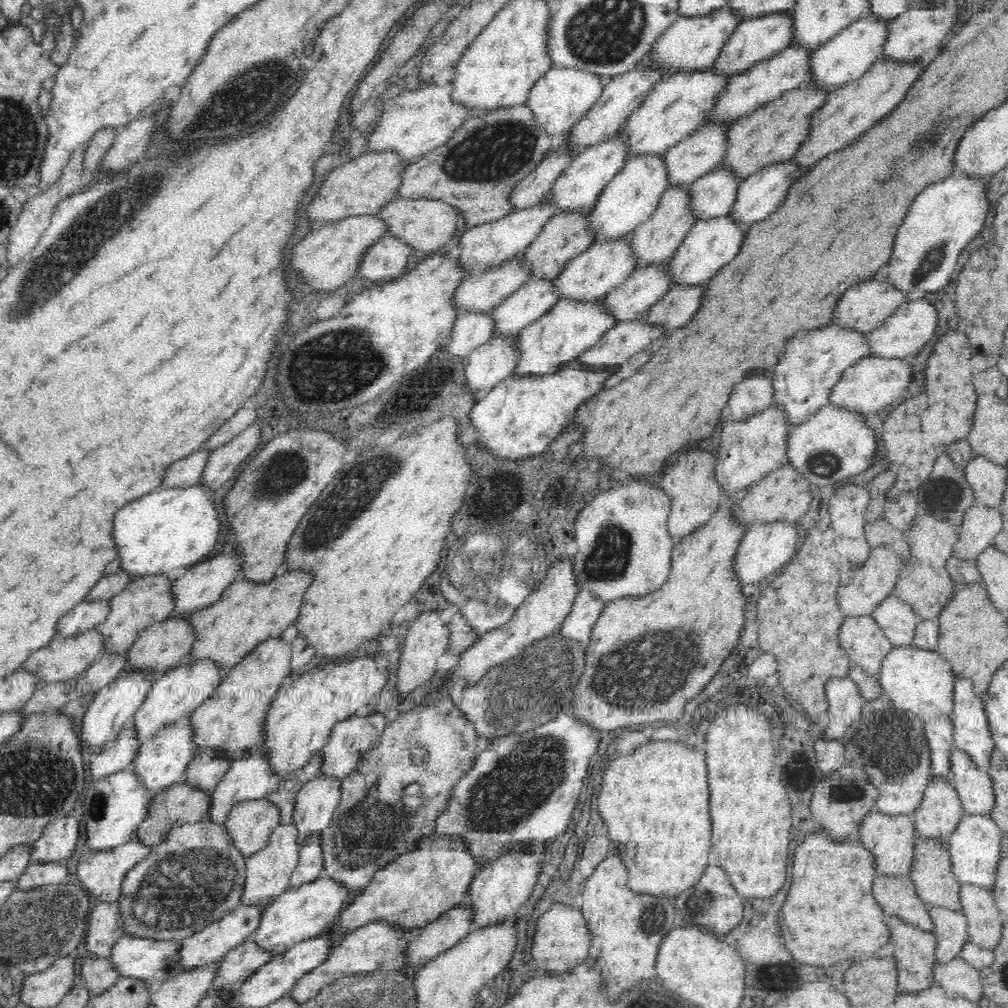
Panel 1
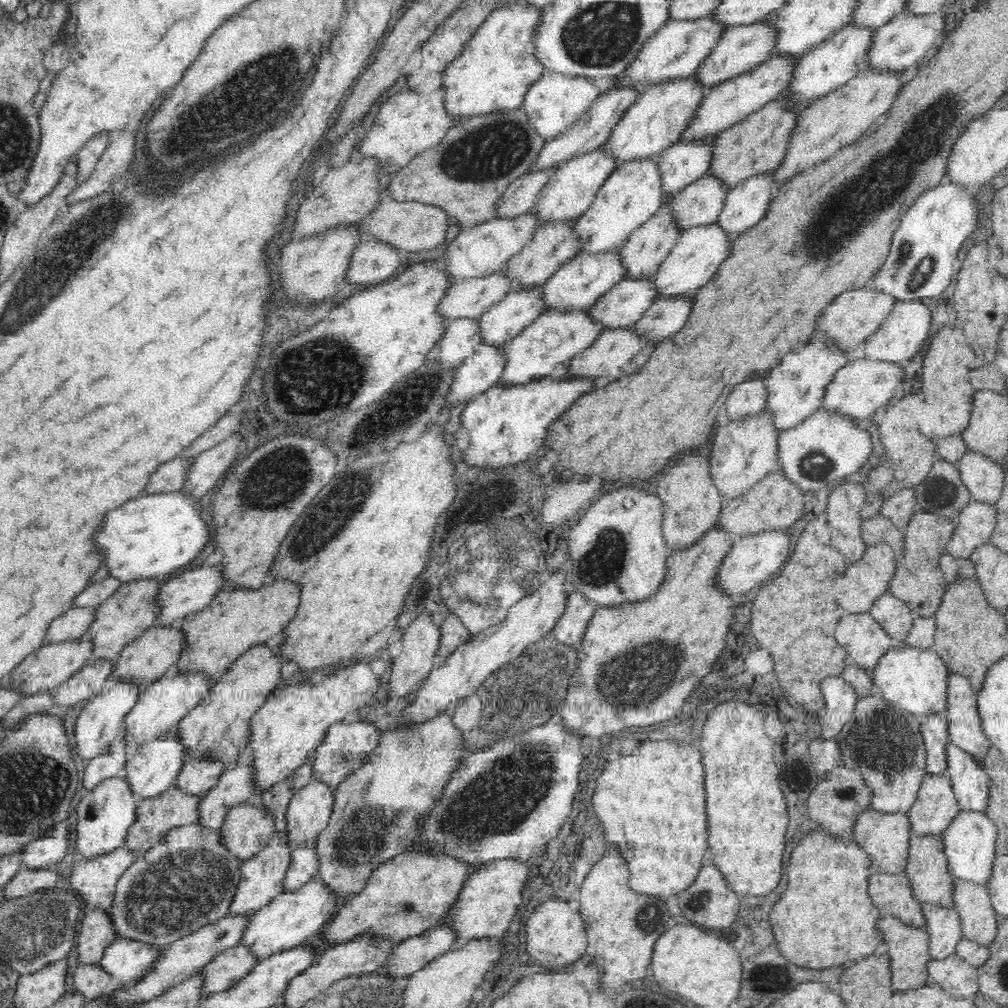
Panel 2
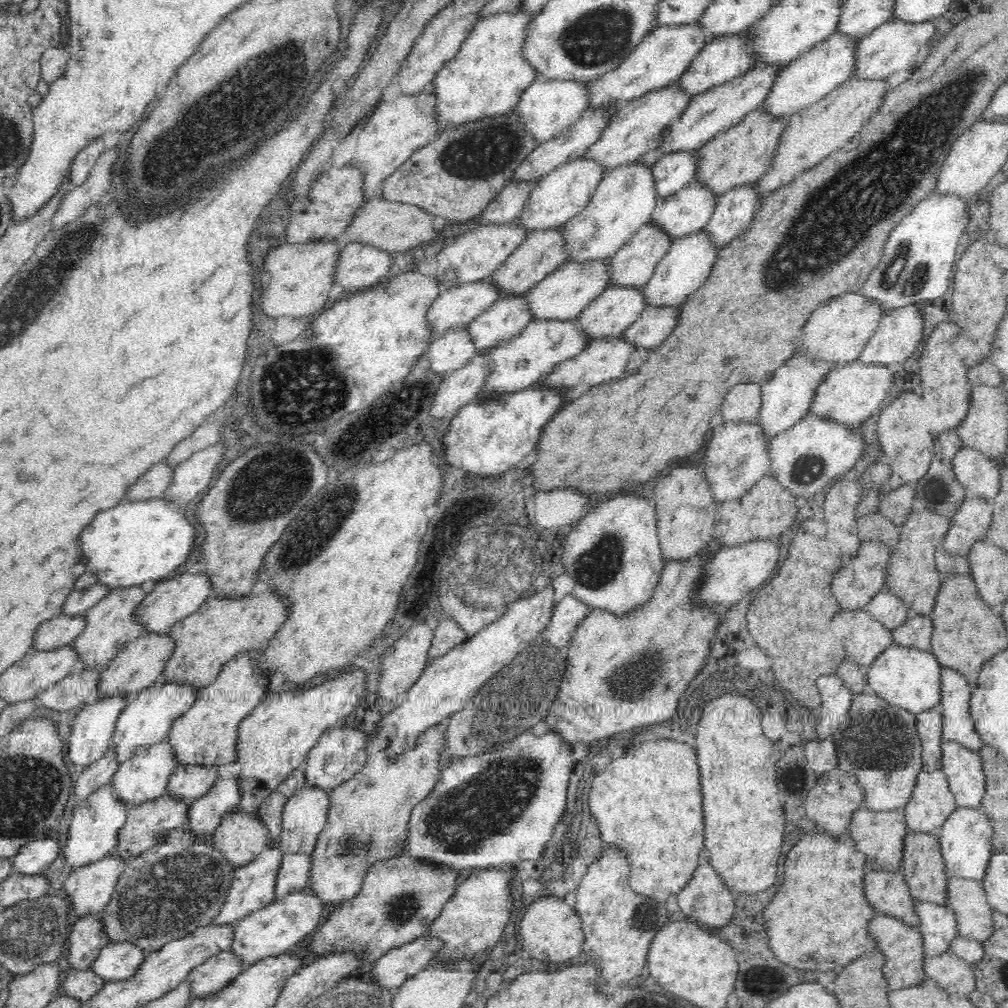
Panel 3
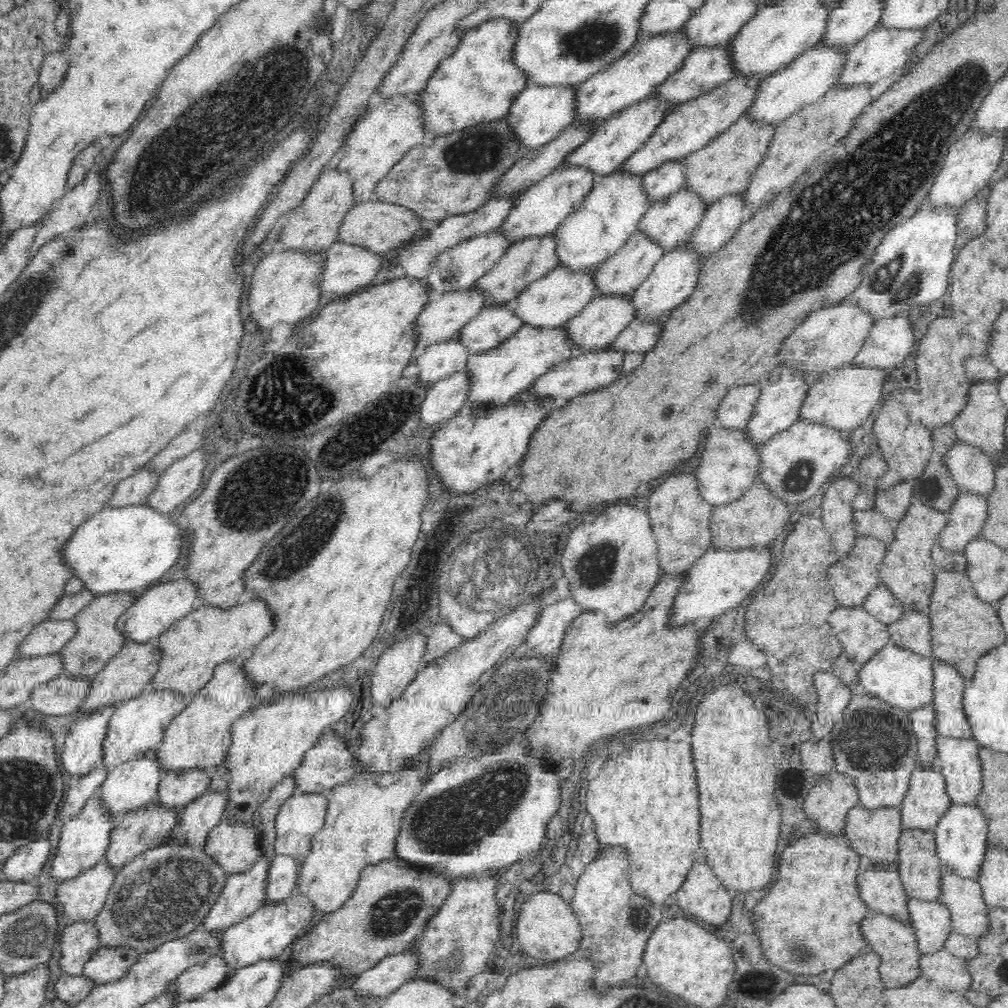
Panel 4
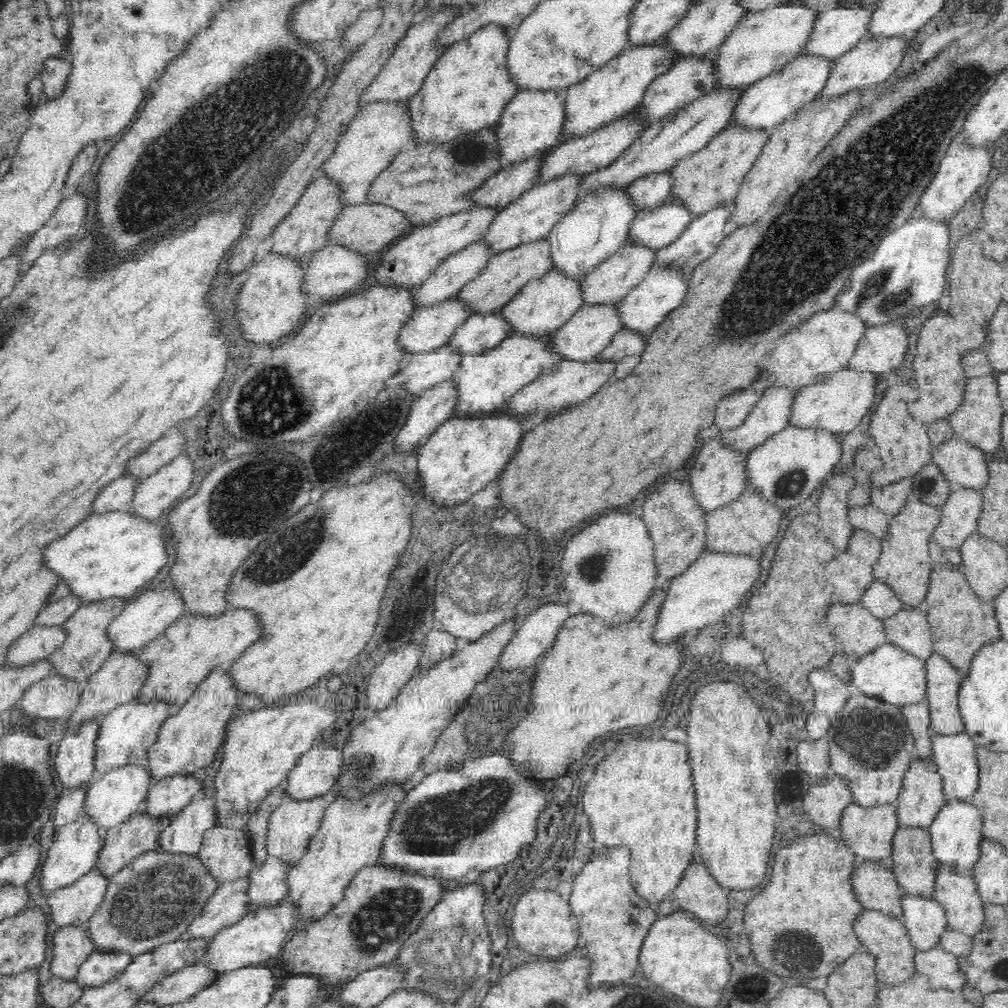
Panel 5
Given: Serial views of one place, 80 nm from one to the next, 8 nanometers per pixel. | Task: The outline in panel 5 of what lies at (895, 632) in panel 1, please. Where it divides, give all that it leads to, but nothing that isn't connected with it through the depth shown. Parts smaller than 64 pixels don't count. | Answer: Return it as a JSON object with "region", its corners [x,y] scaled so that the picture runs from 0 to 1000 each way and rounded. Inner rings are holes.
{"region":[[[867,574],[859,587],[853,590],[853,599],[872,614],[889,609],[898,600],[883,580],[871,574]]]}

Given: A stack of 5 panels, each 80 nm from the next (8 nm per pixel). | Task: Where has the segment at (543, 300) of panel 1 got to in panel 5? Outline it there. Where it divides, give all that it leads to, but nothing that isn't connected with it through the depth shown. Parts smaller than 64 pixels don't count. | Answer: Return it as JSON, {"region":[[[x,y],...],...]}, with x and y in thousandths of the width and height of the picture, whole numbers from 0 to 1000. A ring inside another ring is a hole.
{"region":[[[494,310],[482,313],[468,313],[452,324],[442,342],[456,353],[477,352],[494,343],[504,331],[505,323],[497,317]]]}

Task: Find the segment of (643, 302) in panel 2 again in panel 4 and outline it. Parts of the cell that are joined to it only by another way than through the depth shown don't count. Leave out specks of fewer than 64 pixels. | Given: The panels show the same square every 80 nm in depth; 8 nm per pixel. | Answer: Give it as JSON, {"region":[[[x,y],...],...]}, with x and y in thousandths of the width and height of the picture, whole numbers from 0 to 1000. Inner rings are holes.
{"region":[[[625,293],[619,295],[593,295],[571,313],[568,313],[560,323],[561,335],[566,341],[568,351],[591,350],[602,345],[617,329],[624,319],[627,319],[628,309],[625,303]]]}

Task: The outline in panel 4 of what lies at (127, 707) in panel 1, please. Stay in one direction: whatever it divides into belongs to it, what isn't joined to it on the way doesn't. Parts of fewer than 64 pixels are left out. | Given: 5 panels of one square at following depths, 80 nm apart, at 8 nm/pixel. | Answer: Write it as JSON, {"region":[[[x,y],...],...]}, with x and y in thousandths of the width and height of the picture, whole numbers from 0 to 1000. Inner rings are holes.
{"region":[[[113,701],[75,709],[60,746],[61,764],[66,775],[82,772],[100,756],[101,733],[111,706]]]}

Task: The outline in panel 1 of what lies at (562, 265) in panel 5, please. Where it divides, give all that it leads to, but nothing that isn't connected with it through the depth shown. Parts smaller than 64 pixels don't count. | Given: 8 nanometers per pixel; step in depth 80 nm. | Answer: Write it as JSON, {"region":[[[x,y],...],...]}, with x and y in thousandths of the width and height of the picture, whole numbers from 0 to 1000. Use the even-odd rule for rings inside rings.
{"region":[[[643,153],[621,157],[617,169],[601,183],[589,205],[582,212],[581,227],[587,233],[589,241],[615,239],[625,234],[649,212],[662,188],[661,166],[657,154]]]}

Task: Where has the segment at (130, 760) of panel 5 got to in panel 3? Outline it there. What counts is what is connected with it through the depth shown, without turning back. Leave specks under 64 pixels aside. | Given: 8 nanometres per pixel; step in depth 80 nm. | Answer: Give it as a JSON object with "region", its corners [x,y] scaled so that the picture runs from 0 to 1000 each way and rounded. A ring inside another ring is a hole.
{"region":[[[156,677],[151,682],[126,692],[127,700],[123,700],[119,710],[115,712],[108,736],[114,756],[120,757],[127,754],[139,742],[163,737],[171,717],[190,702],[193,690],[194,686],[183,680],[163,680],[161,677]]]}

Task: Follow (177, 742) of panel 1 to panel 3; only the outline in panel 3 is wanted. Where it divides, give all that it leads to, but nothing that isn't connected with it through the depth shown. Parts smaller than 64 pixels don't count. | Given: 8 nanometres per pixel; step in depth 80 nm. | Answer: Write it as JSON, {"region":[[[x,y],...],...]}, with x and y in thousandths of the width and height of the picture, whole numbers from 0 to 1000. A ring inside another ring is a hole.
{"region":[[[166,735],[139,742],[127,754],[118,757],[116,763],[112,766],[109,778],[111,778],[111,787],[113,787],[114,794],[128,802],[163,790],[167,769],[174,761],[172,748],[170,747],[170,742],[166,739]]]}

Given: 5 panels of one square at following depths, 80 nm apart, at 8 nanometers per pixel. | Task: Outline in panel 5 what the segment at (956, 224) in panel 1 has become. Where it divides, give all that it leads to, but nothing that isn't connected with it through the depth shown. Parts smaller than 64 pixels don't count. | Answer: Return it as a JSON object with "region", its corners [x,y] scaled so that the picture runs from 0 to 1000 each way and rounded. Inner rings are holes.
{"region":[[[912,215],[903,216],[891,228],[885,228],[881,234],[877,234],[873,238],[873,244],[867,248],[867,252],[845,268],[837,286],[829,291],[826,306],[832,307],[834,310],[848,312],[860,326],[895,317],[895,313],[899,313],[899,310],[905,306],[919,304],[919,302],[927,304],[936,294],[935,290],[938,288],[937,274],[942,248],[941,229],[940,222],[935,223],[935,220]]]}

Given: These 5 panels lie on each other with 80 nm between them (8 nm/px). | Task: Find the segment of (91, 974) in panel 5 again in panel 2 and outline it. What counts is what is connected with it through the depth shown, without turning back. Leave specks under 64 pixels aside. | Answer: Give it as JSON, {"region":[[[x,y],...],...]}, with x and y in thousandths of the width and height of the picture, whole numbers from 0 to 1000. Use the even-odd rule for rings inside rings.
{"region":[[[113,932],[96,954],[101,964],[119,976],[137,972],[156,949],[158,943],[129,932]]]}

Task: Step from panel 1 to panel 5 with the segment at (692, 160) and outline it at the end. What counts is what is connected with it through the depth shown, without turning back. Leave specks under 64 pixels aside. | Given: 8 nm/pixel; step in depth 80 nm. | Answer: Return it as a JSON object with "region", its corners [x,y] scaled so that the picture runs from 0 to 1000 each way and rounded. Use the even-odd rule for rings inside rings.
{"region":[[[665,171],[645,173],[632,178],[619,188],[626,205],[631,210],[658,204],[665,197],[667,188]]]}

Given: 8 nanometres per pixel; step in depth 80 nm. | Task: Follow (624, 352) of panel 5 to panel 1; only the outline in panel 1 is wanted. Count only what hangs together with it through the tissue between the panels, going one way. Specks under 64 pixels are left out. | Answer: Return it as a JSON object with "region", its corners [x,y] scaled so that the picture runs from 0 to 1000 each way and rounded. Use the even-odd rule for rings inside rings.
{"region":[[[671,284],[661,289],[639,312],[639,319],[645,325],[658,327],[658,333],[677,326],[694,306],[696,284]]]}

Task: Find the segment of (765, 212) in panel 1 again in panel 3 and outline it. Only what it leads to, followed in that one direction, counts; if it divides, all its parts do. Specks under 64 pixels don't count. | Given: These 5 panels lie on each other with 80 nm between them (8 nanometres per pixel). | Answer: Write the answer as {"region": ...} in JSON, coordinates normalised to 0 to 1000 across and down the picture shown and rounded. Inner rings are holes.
{"region":[[[733,185],[709,198],[706,212],[694,228],[698,229],[703,242],[715,246],[742,224],[754,202],[756,199],[752,199],[748,187]]]}

